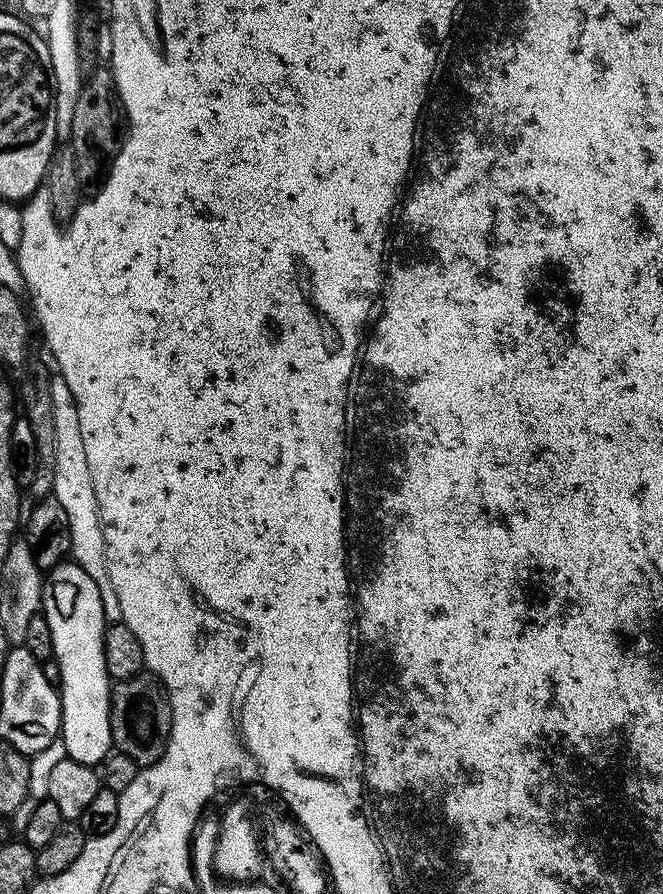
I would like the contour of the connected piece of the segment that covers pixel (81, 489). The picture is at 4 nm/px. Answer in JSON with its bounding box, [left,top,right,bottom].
[54,458,120,622]

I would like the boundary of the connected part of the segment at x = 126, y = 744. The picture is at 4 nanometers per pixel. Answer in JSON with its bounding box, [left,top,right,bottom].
[110,674,172,766]

